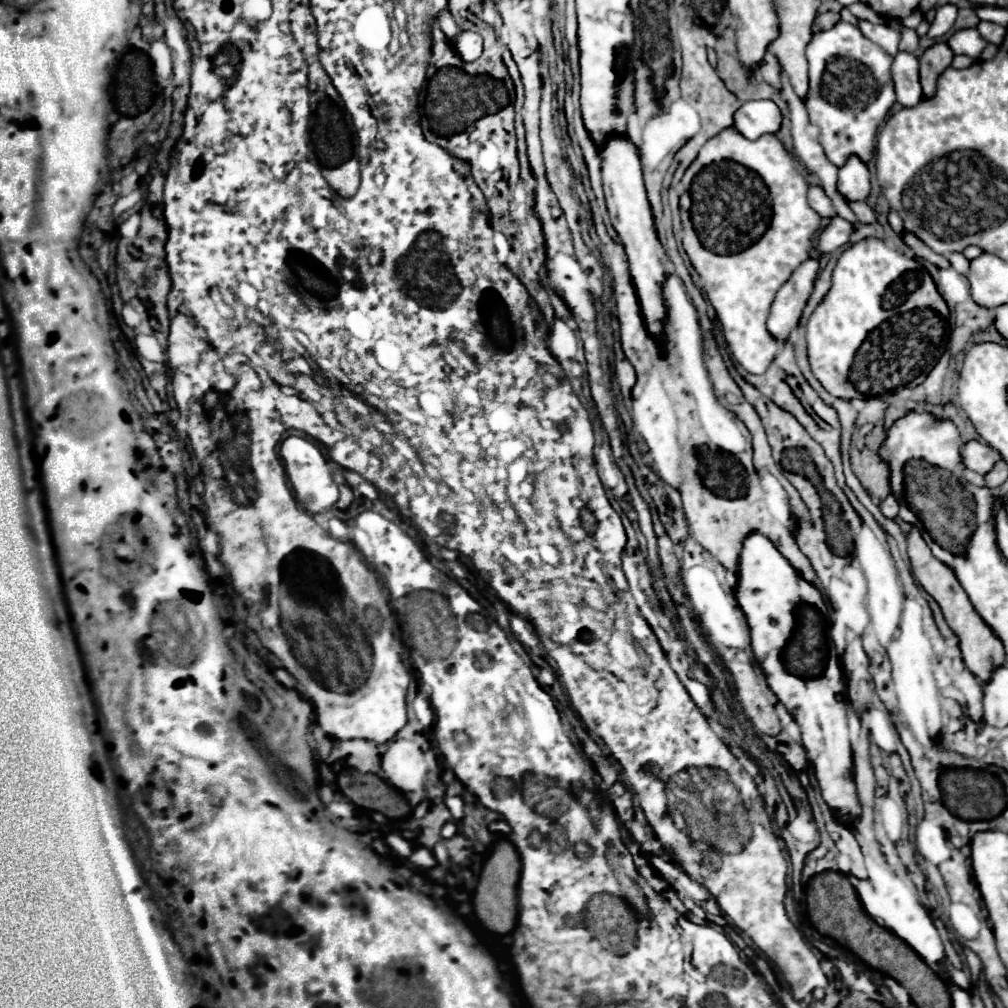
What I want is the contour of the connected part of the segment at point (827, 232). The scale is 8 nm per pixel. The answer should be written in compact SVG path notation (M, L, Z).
M832 217L830 225L822 231L822 235L818 239L818 251L820 253L832 253L832 251L836 251L838 247L842 247L842 245L848 243L852 231L854 231L854 227L846 219Z

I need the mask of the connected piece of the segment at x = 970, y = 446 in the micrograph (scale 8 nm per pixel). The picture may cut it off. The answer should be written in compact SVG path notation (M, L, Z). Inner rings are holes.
M968 441L962 447L962 457L964 457L964 463L968 469L982 473L982 475L986 475L994 467L994 463L1000 459L996 449L988 447L980 441Z

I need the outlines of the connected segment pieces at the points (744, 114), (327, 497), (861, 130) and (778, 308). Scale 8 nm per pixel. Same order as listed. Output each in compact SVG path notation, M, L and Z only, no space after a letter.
M746 101L734 113L734 129L750 141L764 133L776 133L780 123L780 109L772 101Z
M288 437L282 441L280 445L280 457L284 461L284 469L288 473L288 479L290 479L290 485L294 489L294 495L296 499L300 501L300 505L310 511L310 513L320 513L328 507L332 507L336 501L338 501L338 485L334 483L334 477L320 453L320 449L304 439L304 437Z
M838 21L832 29L812 33L812 39L806 47L806 59L808 59L808 75L810 75L810 87L804 99L810 123L820 129L820 145L824 147L826 157L836 167L842 167L850 155L858 155L864 163L868 163L874 155L876 147L876 131L884 123L886 115L890 113L892 105L896 103L894 95L894 83L890 77L892 67L892 55L886 55L882 47L866 39L858 27L846 21Z
M808 259L792 273L792 277L776 293L768 317L768 331L770 335L774 335L774 339L786 341L792 329L798 325L802 309L812 295L816 275L818 275L818 261Z

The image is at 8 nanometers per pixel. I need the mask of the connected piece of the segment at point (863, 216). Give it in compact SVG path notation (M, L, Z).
M854 201L854 203L848 203L850 209L856 213L858 221L860 223L874 223L876 217L874 217L874 211L864 203L864 201Z

